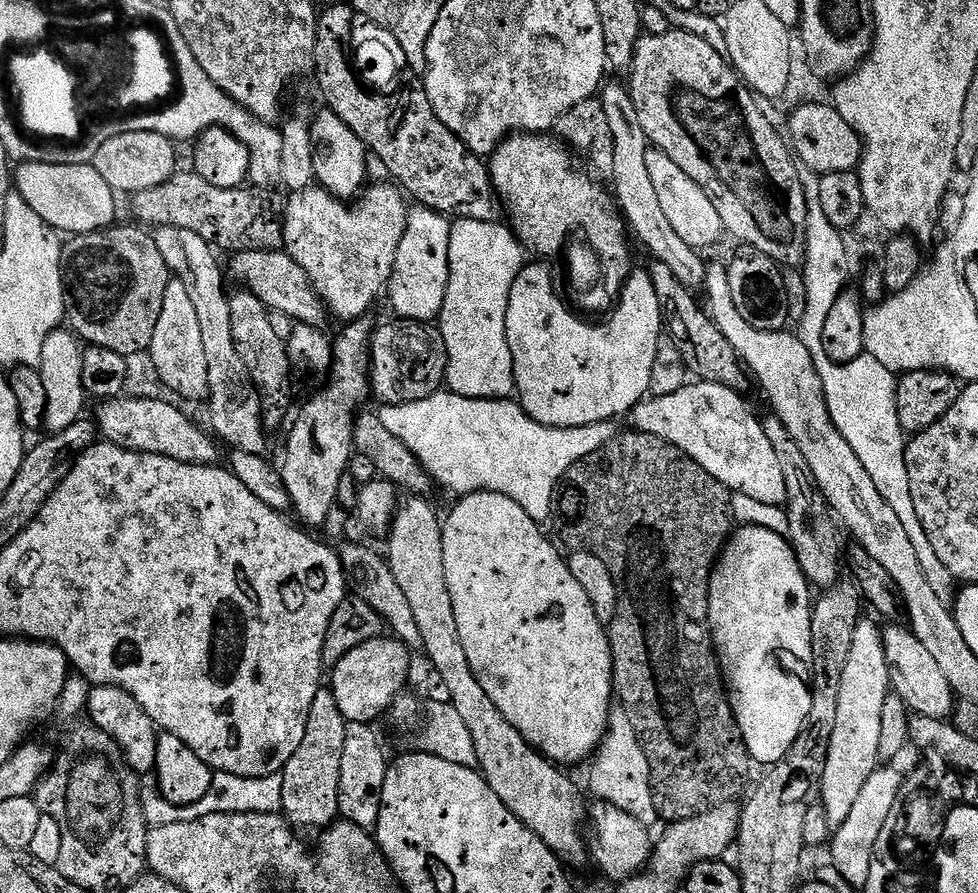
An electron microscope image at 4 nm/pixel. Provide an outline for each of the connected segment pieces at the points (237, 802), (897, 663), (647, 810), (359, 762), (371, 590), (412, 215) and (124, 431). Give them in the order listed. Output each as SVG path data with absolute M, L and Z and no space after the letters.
M225 772L213 773L210 789L196 803L177 805L161 796L159 789L153 783L145 783L140 788L140 805L143 816L148 826L161 828L162 826L174 825L180 822L192 822L210 817L212 814L220 813L274 813L283 811L282 789L284 777L283 772L275 772L262 778L242 778Z
M888 626L883 629L883 633L891 691L900 696L902 702L906 702L909 713L934 720L948 720L953 715L958 700L950 682L946 682L938 661L930 658L926 646L918 642L911 627Z
M622 710L615 711L609 717L608 732L596 749L591 764L588 782L597 801L610 804L623 813L630 814L649 830L655 829L656 824L659 825L659 812L653 800L649 759L646 758L634 728Z
M348 723L338 788L341 819L367 831L375 829L381 813L382 786L385 785L389 765L374 729L373 725L366 723Z
M346 542L345 545L339 547L340 560L343 563L345 575L349 578L349 585L351 586L353 595L362 598L368 606L373 607L378 611L378 614L385 622L385 625L398 640L405 644L408 650L414 654L423 653L425 643L422 639L422 632L414 623L414 614L411 613L410 602L407 601L403 595L403 591L399 589L398 582L394 579L394 574L390 570L387 561L383 558L383 555L376 554L368 547L364 546L362 542Z
M420 205L411 207L407 218L407 228L399 243L398 254L392 267L388 283L388 295L399 319L435 321L445 301L446 286L449 285L449 248L451 221L432 208Z
M128 394L123 398L105 400L97 408L100 409L94 415L94 420L99 435L107 443L135 452L162 454L187 464L216 464L219 461L217 441L207 431L204 433L198 425L192 424L191 418L182 409L164 400L147 400L144 396Z

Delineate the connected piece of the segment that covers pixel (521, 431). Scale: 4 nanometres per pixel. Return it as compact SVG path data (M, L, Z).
M447 390L438 391L418 402L383 405L378 415L382 426L386 426L398 442L408 447L417 464L446 491L456 492L457 497L483 491L502 494L518 502L518 506L522 506L522 510L526 510L526 514L537 522L553 519L558 489L572 467L582 458L602 451L618 434L617 425L610 420L585 428L551 428L542 426L542 422L534 422L534 418L524 413L515 399L471 400L465 396L455 396Z

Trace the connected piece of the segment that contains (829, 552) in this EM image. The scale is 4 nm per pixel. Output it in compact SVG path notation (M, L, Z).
M768 414L768 417L765 415L762 423L766 438L770 438L774 446L774 455L778 457L782 475L786 477L786 511L789 520L786 539L791 544L798 558L798 566L804 571L809 585L813 589L820 588L819 590L835 588L842 580L842 548L840 552L840 536L836 533L838 524L832 509L828 507L828 499L824 497L823 490L810 470L810 462L806 462L806 454L802 454L798 442L790 438L790 430L786 430L786 426L774 414Z

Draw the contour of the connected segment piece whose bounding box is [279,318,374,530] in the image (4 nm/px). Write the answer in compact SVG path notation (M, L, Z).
M361 318L343 325L340 337L335 337L332 345L332 366L327 377L328 388L324 388L304 409L296 421L291 421L292 429L288 432L288 449L284 452L284 466L279 469L284 486L289 492L291 511L296 512L295 519L309 529L317 530L328 520L332 507L336 504L336 495L340 492L340 483L346 480L349 464L354 453L354 430L358 413L370 400L370 345L374 335L371 319Z

